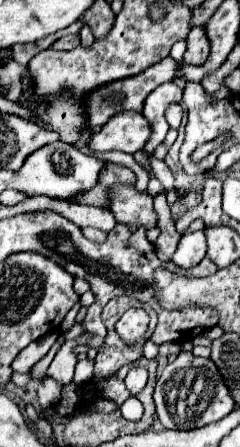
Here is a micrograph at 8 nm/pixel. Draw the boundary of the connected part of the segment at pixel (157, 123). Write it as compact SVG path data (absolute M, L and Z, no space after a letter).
M174 82L160 84L152 94L148 94L144 102L142 114L148 116L148 122L152 124L152 136L146 144L146 152L152 154L158 144L162 144L166 132L168 132L168 122L166 122L166 110L170 104L180 104L182 102L182 88L178 88Z

